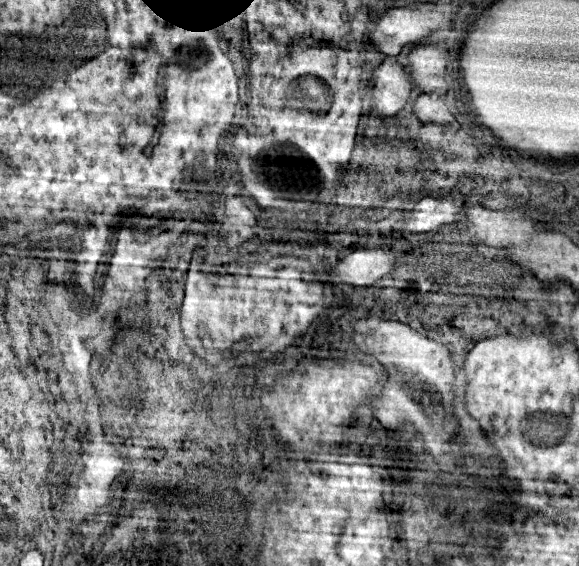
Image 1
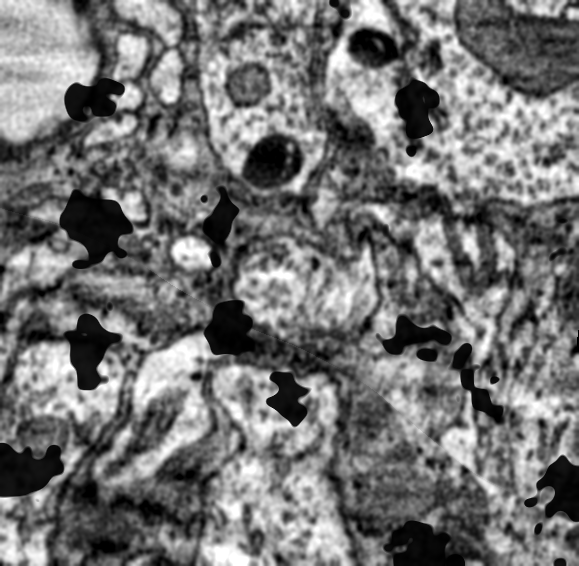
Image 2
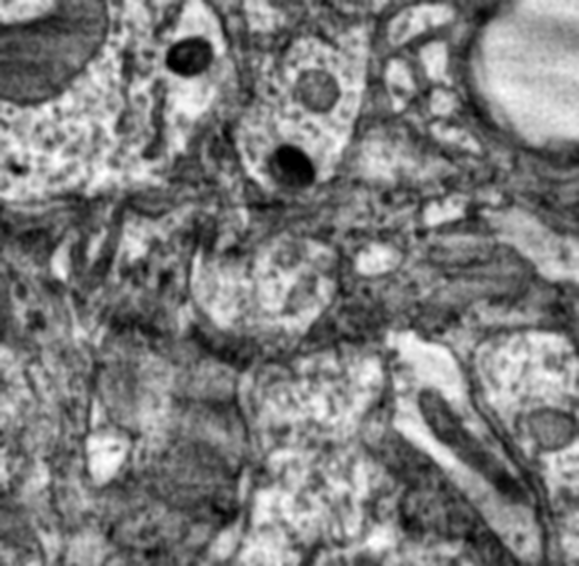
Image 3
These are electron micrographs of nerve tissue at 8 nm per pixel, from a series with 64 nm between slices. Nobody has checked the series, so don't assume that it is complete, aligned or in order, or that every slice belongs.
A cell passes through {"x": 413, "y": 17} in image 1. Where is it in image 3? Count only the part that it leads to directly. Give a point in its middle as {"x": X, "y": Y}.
{"x": 412, "y": 21}

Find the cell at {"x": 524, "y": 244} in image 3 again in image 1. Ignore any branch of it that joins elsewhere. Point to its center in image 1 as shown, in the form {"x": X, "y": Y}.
{"x": 548, "y": 258}

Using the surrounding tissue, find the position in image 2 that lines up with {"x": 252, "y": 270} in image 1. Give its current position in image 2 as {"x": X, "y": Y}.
{"x": 311, "y": 262}

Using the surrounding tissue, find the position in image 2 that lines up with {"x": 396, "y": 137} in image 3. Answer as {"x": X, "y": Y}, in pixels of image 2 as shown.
{"x": 167, "y": 129}

